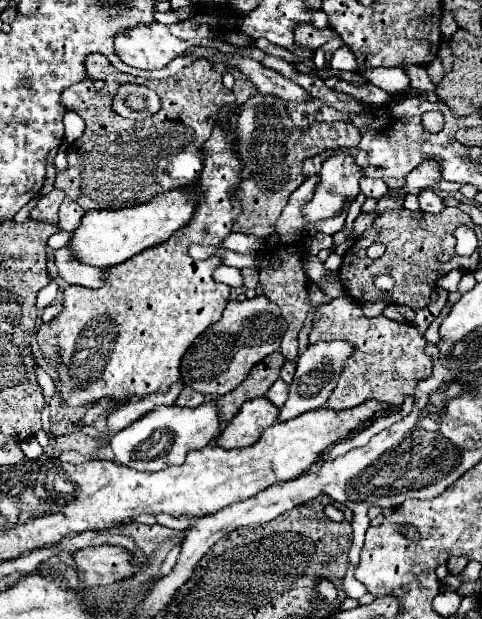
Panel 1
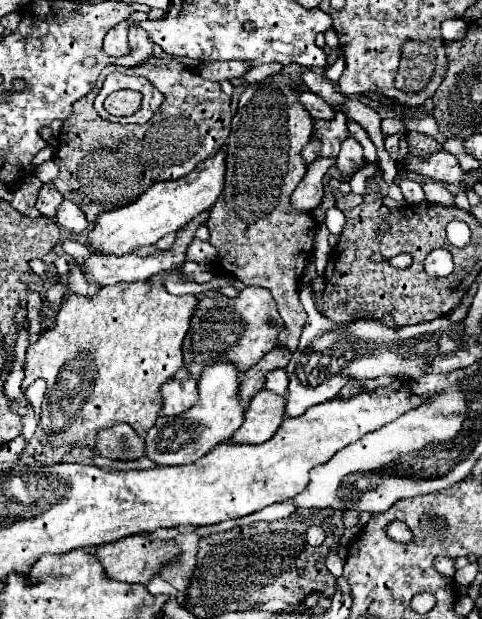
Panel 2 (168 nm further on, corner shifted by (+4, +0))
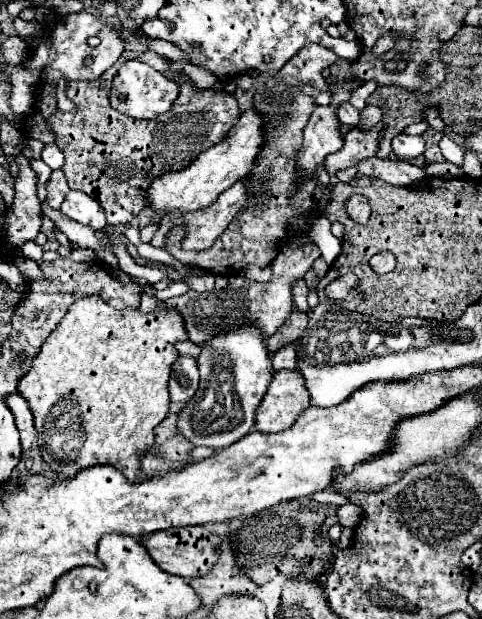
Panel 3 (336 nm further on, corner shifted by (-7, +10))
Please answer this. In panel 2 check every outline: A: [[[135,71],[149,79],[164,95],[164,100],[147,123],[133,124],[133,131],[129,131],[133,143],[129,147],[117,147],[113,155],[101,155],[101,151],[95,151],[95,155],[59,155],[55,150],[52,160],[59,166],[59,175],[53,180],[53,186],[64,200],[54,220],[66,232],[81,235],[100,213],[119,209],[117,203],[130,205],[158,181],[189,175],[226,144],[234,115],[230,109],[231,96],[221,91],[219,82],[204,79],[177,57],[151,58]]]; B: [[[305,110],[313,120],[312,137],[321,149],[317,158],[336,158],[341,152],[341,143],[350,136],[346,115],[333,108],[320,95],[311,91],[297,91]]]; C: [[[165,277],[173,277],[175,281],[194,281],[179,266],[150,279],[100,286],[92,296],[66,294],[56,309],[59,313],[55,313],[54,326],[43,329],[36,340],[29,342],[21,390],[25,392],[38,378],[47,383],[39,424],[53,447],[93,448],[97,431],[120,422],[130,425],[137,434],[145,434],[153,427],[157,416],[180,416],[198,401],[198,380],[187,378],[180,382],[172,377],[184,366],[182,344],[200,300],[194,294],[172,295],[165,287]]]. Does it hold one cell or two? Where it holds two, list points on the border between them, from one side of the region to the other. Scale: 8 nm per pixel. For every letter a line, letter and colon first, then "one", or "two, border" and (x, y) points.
A: two, border (64, 199), (70, 200), (90, 223)
B: two, border (336, 109), (331, 118), (316, 118), (313, 121)
C: two, border (171, 380), (168, 380), (159, 389), (161, 398), (160, 414)

